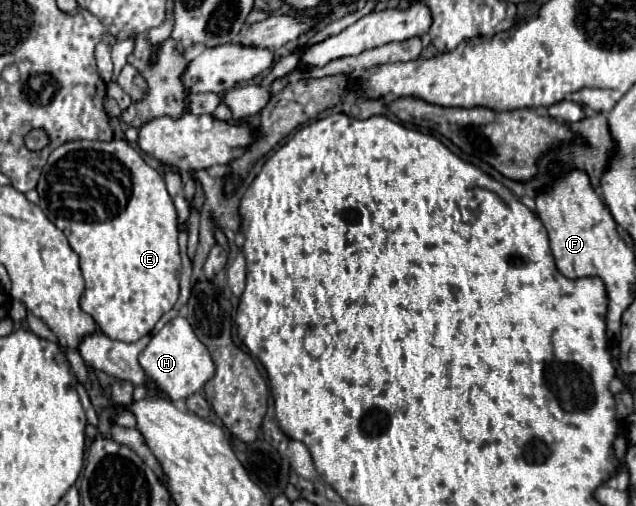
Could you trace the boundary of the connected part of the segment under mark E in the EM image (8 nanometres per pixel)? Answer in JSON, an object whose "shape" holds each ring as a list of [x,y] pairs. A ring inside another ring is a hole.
{"shape":[[[124,139],[120,141],[68,141],[60,147],[56,147],[50,157],[48,157],[48,163],[46,163],[46,171],[42,171],[40,175],[40,181],[38,181],[38,193],[40,193],[40,207],[42,211],[46,213],[48,219],[54,219],[54,225],[64,231],[64,235],[68,237],[68,243],[70,247],[78,253],[80,257],[80,269],[82,269],[82,275],[84,275],[84,281],[86,281],[86,287],[84,287],[84,293],[82,293],[82,299],[80,299],[80,307],[82,311],[86,311],[88,315],[92,315],[92,319],[96,321],[96,325],[100,325],[100,331],[110,337],[110,339],[116,339],[116,341],[126,341],[126,343],[132,343],[132,341],[138,341],[140,337],[144,337],[146,333],[150,333],[154,329],[154,325],[158,323],[158,319],[168,313],[174,303],[178,301],[178,295],[180,295],[180,275],[182,275],[182,259],[180,259],[180,249],[178,249],[178,223],[176,223],[176,211],[174,211],[174,205],[172,205],[172,199],[166,191],[166,183],[164,179],[158,175],[156,169],[152,169],[144,159],[142,155],[132,149]]]}

